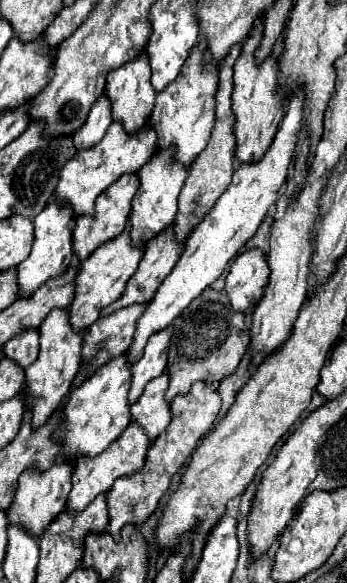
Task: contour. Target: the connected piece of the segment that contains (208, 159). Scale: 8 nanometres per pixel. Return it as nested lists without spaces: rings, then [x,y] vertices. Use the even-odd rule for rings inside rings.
[[[240,44],[232,46],[228,56],[222,60],[220,84],[218,84],[218,92],[216,92],[216,124],[212,128],[212,136],[210,136],[208,146],[204,148],[204,152],[200,152],[200,156],[190,166],[186,184],[180,192],[178,214],[176,214],[176,220],[174,220],[174,228],[176,228],[178,236],[188,236],[190,234],[190,230],[200,222],[200,216],[210,212],[212,204],[218,200],[218,196],[228,188],[228,184],[232,180],[236,136],[234,136],[234,114],[232,114],[230,102],[232,102],[232,66],[234,66],[238,56],[240,56]]]

